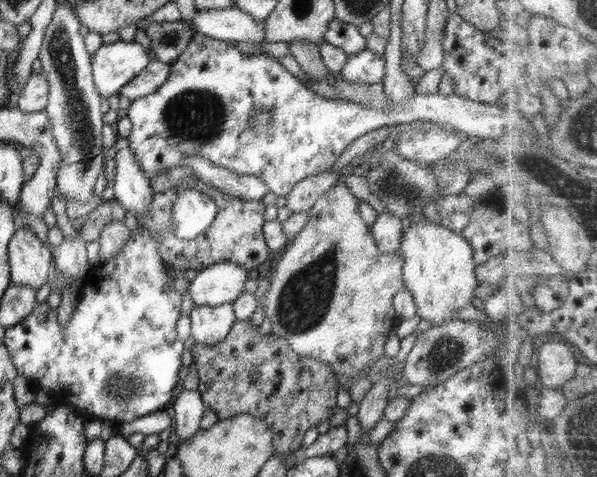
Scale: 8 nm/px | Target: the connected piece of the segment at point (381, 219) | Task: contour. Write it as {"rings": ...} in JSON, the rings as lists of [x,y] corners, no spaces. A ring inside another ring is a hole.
{"rings":[[[387,212],[380,213],[375,223],[370,225],[370,233],[374,237],[377,247],[383,253],[399,252],[405,224],[406,221]]]}

